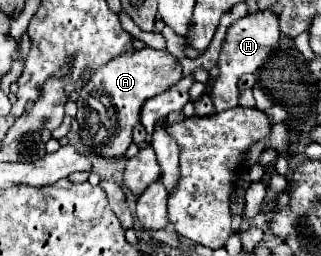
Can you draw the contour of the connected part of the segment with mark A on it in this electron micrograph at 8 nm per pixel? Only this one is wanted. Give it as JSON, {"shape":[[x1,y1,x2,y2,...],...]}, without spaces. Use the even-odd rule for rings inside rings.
{"shape":[[144,46,136,52,132,50,122,56,114,56,108,64,104,64,90,76,90,82,82,86,78,96,76,120,80,122,80,136,84,146,104,158,124,156,126,148,132,142,132,128,140,122,138,110,142,108,142,104,176,84,180,78,180,62,166,50]]}

